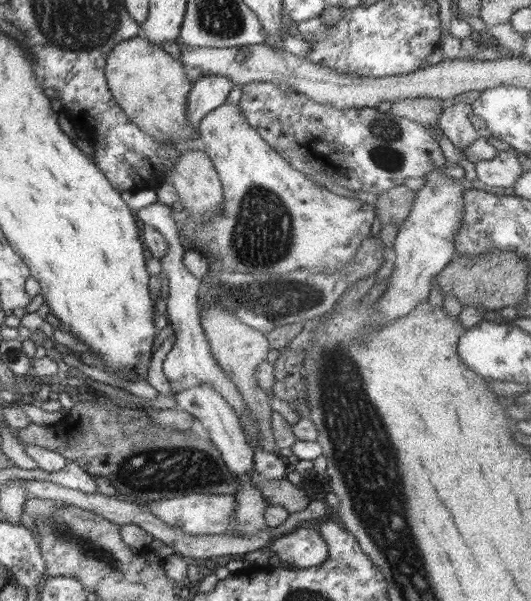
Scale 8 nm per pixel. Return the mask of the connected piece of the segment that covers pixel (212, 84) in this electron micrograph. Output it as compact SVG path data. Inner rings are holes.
M201 76L190 89L187 96L187 121L195 128L194 139L199 136L199 122L207 116L212 109L226 103L226 98L233 82L225 76Z

